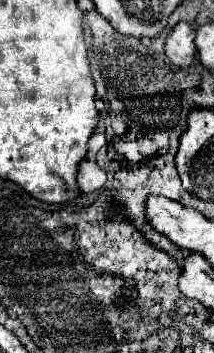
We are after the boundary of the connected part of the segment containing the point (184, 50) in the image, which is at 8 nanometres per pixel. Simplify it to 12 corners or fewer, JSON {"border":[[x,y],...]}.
{"border":[[175,24],[165,38],[165,56],[187,68],[197,52],[195,32]]}

